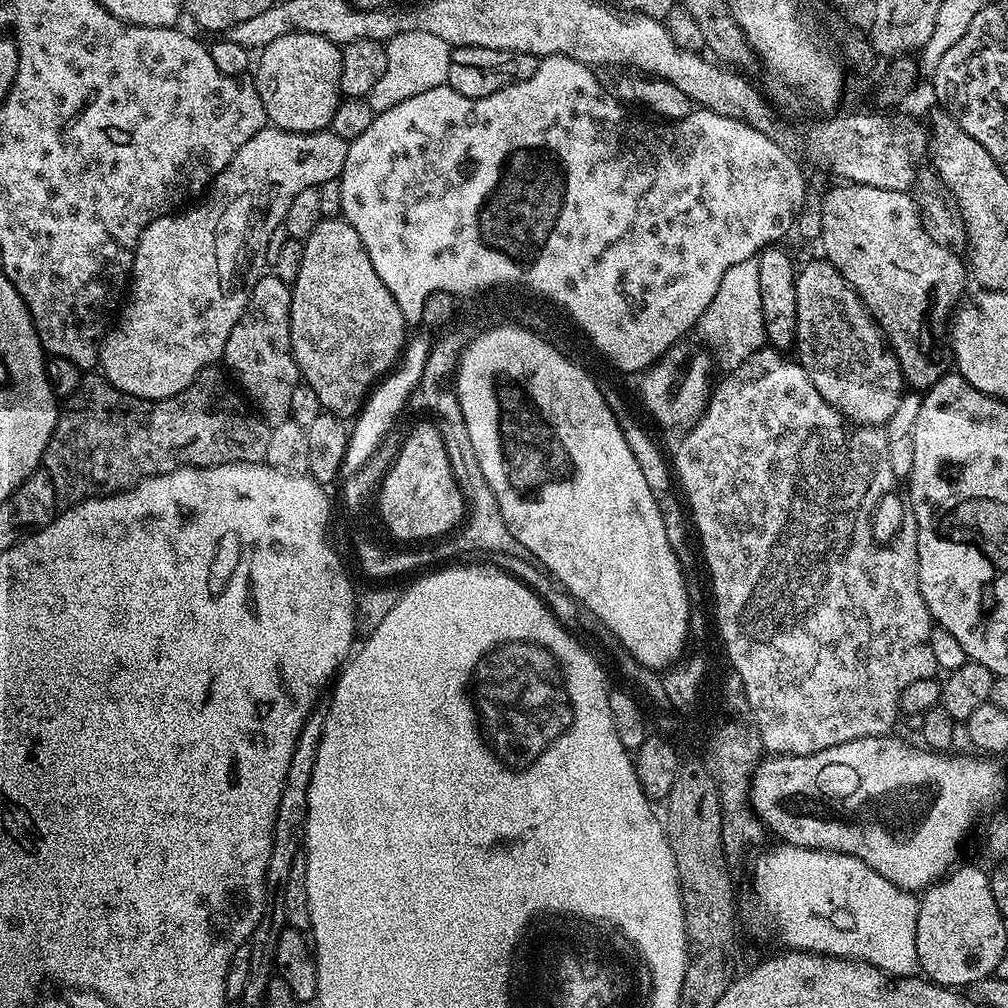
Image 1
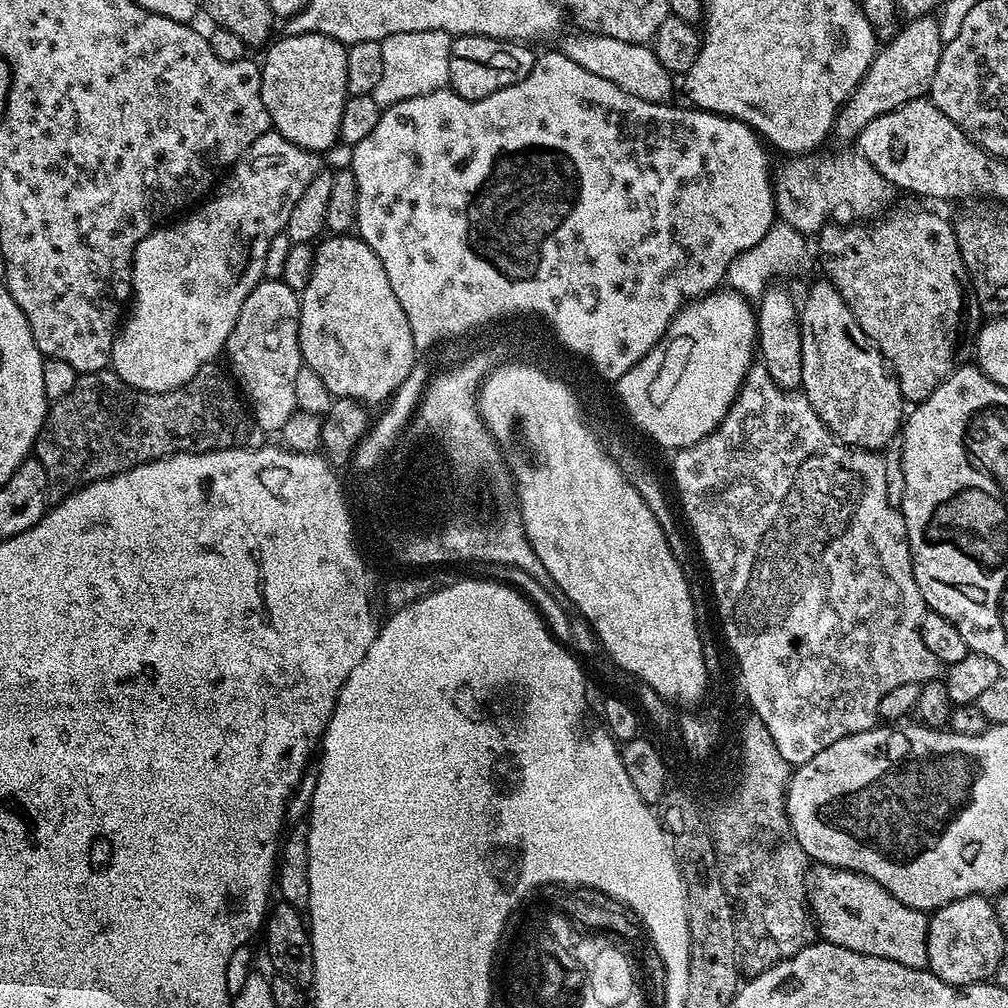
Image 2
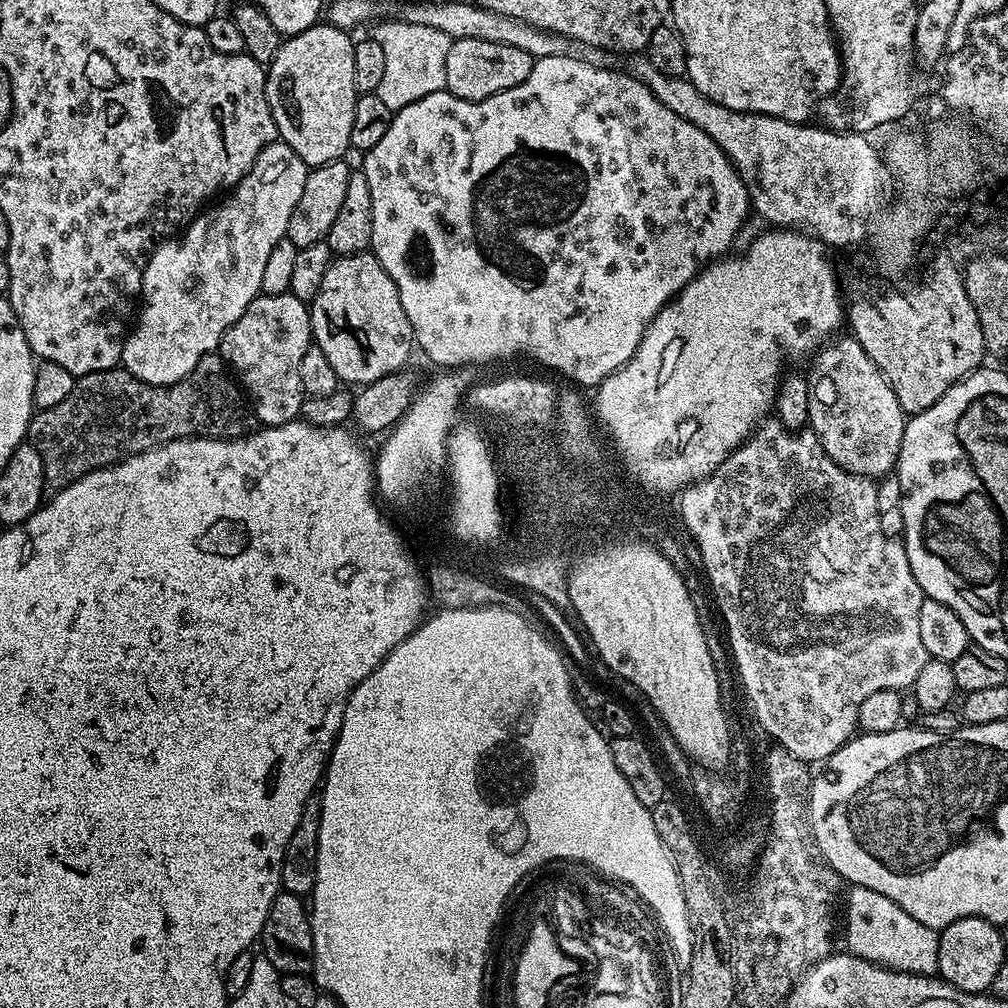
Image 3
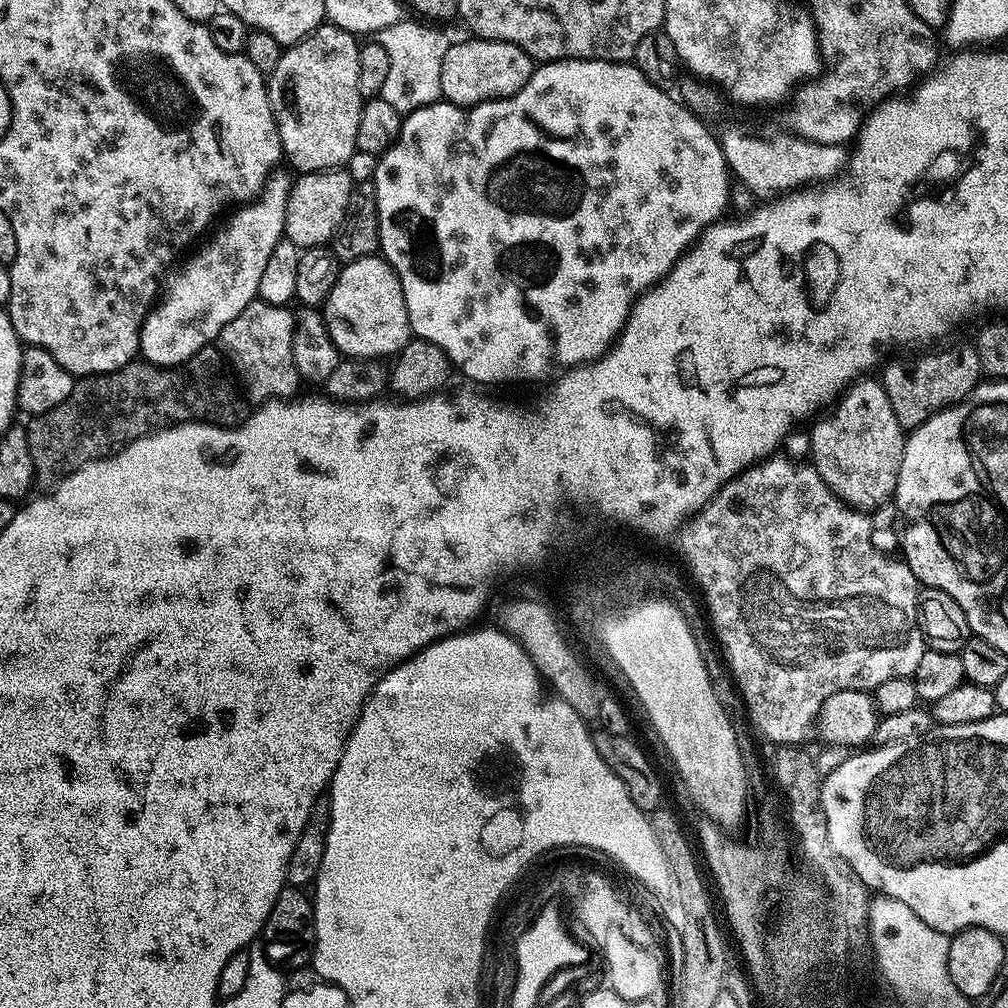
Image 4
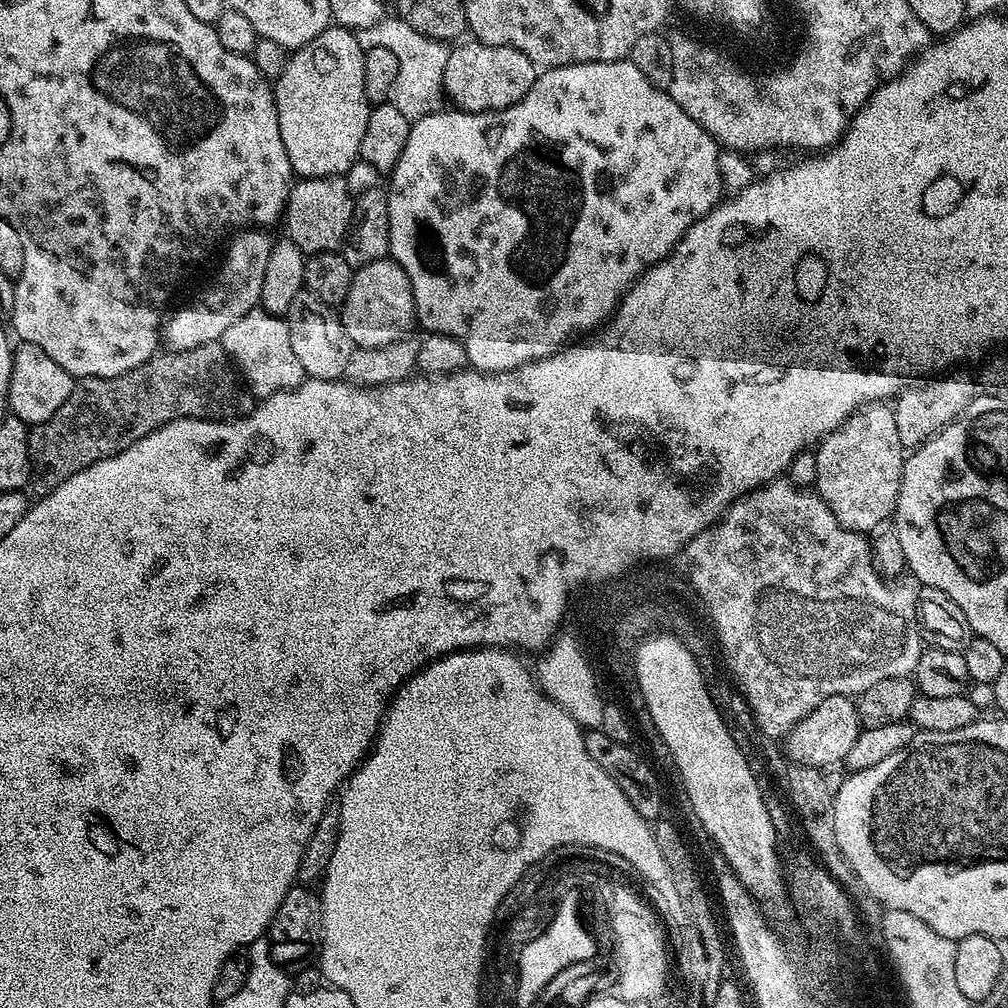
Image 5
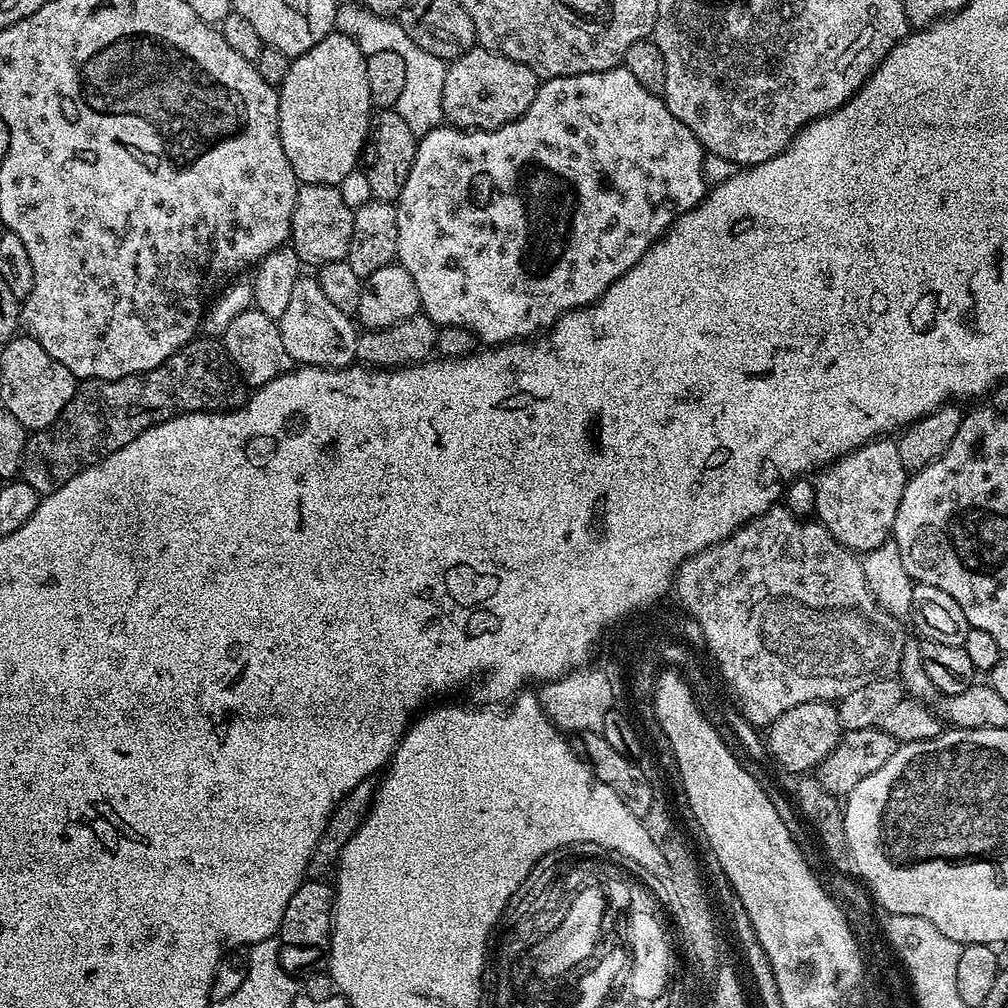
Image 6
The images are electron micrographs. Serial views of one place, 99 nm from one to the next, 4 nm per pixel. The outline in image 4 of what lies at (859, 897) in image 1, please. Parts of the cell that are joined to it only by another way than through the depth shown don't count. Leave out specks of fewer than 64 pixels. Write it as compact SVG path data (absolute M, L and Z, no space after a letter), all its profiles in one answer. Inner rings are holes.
M876 894L868 902L866 936L876 946L878 963L884 964L887 980L892 980L894 988L902 989L902 997L933 1000L936 1004L943 1000L949 1000L952 1004L961 1003L962 997L957 992L948 969L949 933L926 926L926 922L922 922L922 918L918 918L918 914L910 910L910 906L898 902L898 898Z

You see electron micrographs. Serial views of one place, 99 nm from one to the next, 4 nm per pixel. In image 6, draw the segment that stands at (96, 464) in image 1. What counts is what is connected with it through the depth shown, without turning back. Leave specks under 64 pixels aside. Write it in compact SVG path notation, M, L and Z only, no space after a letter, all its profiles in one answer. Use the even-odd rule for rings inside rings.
M197 338L185 348L180 348L162 366L149 372L139 372L133 376L123 376L117 380L85 380L76 389L76 393L62 406L62 414L50 422L50 426L37 428L24 444L24 460L20 463L19 475L25 484L34 486L34 490L47 494L58 490L70 478L74 478L83 468L99 464L105 456L116 452L129 444L138 434L150 426L166 422L175 416L185 416L187 412L207 412L215 410L226 412L240 408L249 398L250 389L240 376L239 370L232 364L223 343L216 338Z

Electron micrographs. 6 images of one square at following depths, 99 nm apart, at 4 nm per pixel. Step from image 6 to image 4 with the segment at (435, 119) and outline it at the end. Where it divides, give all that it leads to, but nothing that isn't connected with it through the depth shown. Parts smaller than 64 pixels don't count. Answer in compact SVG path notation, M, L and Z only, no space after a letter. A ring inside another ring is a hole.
M406 18L374 34L375 43L383 46L386 54L390 54L390 71L382 85L379 99L390 102L390 106L394 106L394 110L402 114L425 108L428 104L437 103L441 99L442 58L446 58L450 37L440 29L442 27L431 28L428 24L431 23Z

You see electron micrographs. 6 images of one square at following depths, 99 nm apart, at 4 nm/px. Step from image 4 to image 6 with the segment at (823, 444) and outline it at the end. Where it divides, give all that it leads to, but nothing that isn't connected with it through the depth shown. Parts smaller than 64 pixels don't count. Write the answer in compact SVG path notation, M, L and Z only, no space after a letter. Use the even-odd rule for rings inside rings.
M877 438L870 440L853 452L841 456L839 460L833 460L819 473L820 480L815 481L815 519L843 548L849 548L857 554L874 550L891 537L894 518L898 518L898 506L902 502L902 494L904 487L908 485L909 475L910 473L902 466L902 454L898 454L895 439Z

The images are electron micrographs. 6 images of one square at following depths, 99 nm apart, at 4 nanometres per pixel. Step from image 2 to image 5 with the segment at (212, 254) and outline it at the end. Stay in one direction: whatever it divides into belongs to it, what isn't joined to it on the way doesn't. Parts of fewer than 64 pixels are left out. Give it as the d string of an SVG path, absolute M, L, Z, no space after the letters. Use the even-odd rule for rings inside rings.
M244 230L231 237L227 245L228 253L220 264L216 281L193 304L178 309L176 313L173 311L170 319L163 325L162 336L171 351L185 352L194 346L219 341L226 326L238 322L242 314L259 305L266 262L274 243L273 237L268 235L264 230Z

